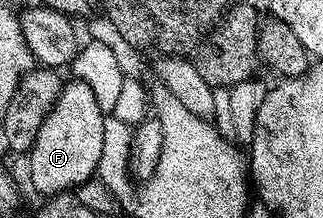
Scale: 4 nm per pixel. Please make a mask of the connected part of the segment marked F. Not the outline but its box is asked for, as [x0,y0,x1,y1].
[28,80,106,197]

